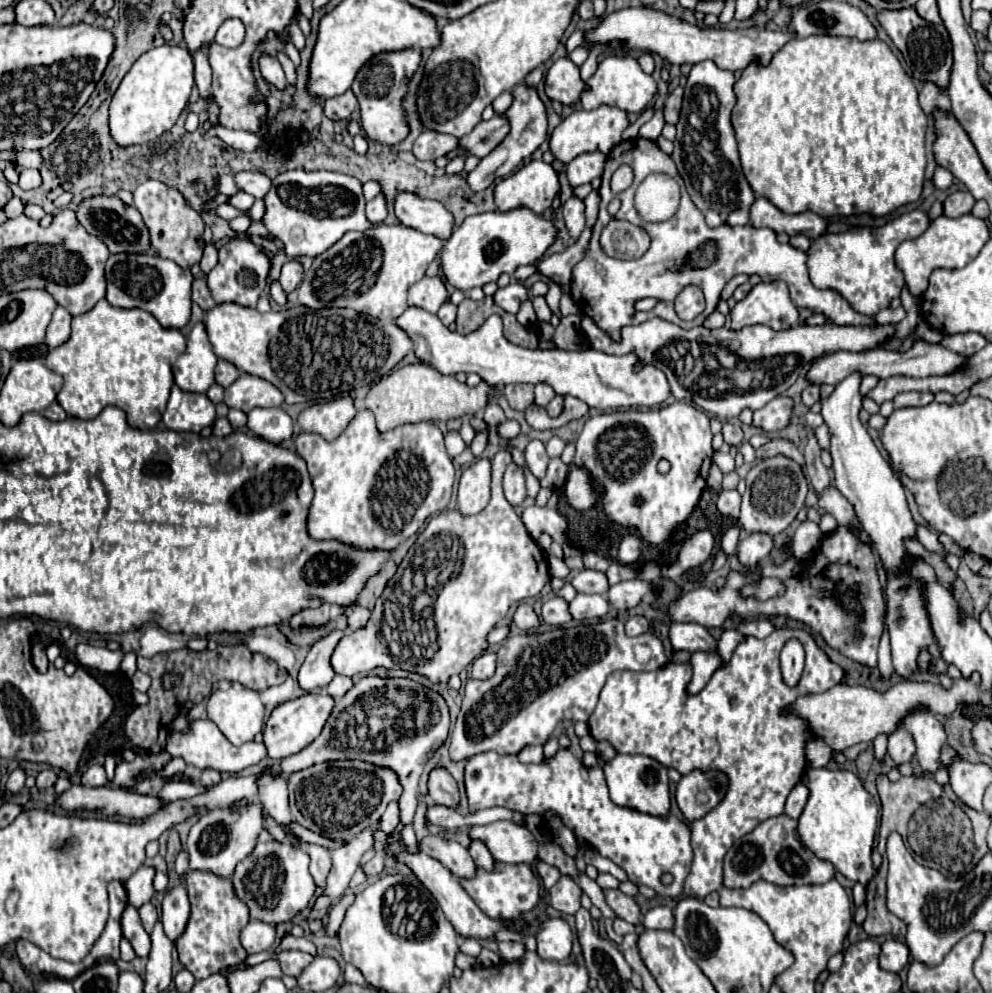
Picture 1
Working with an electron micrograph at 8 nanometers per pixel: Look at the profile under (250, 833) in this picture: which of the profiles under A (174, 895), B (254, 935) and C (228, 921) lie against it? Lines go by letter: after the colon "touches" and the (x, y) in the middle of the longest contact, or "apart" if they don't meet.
A: apart
B: apart
C: touches (209, 873)

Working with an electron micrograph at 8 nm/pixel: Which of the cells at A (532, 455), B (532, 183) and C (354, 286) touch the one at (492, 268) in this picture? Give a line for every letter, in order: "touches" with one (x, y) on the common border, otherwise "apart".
A: apart
B: touches (520, 208)
C: touches (440, 250)

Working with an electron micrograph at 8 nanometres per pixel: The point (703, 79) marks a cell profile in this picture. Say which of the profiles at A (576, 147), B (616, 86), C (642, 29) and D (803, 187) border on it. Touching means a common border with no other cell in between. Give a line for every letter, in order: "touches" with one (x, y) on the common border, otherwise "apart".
A: apart
B: apart
C: touches (715, 64)
D: touches (737, 141)

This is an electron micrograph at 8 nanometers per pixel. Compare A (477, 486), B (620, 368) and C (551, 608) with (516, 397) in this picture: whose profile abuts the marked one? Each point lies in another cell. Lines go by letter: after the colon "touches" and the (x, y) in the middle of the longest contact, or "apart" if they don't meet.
A: apart
B: touches (519, 382)
C: apart

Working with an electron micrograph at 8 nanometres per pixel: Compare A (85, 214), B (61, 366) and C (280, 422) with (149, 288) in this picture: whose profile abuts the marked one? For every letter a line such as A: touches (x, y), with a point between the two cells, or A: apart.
A: touches (131, 251)
B: touches (143, 310)
C: apart

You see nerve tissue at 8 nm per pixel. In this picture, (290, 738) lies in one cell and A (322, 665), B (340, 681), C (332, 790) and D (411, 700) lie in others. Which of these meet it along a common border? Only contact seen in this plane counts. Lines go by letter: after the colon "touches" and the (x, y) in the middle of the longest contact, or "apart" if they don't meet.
A: touches (317, 690)
B: touches (330, 694)
C: apart
D: touches (315, 739)

